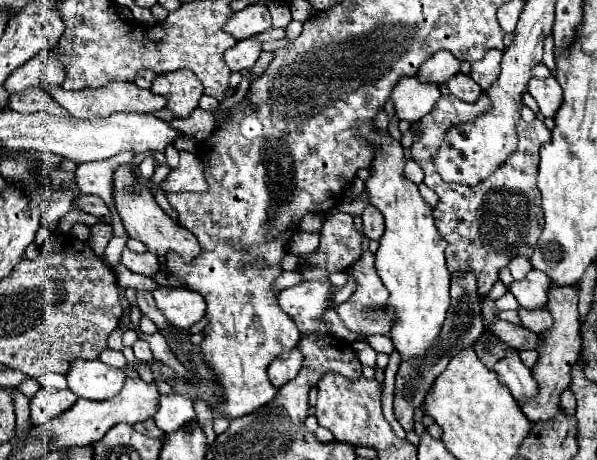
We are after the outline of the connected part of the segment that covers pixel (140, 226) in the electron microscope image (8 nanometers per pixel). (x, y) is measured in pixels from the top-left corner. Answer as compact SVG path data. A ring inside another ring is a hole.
M122 164L118 166L118 170L114 172L114 206L122 218L122 224L128 232L130 238L136 238L140 242L146 244L146 248L156 254L156 256L166 256L170 250L178 252L186 262L190 262L192 258L196 258L200 254L200 244L196 240L196 236L182 228L176 220L172 220L154 200L152 192L140 184L140 174L138 168L134 164Z

